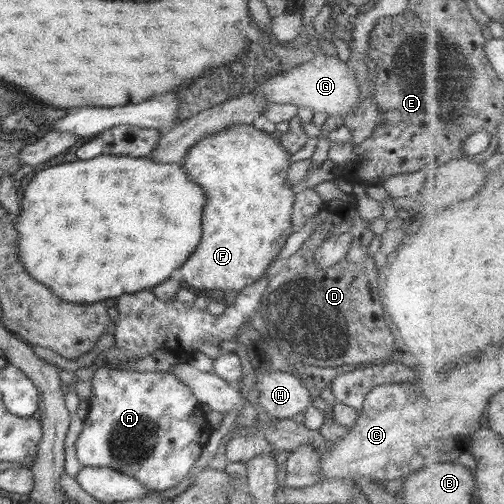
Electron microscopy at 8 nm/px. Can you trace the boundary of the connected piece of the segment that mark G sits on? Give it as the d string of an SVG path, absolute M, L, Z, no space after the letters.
M313 47L314 57L292 69L283 70L279 75L270 75L254 90L256 96L260 96L265 103L291 104L296 108L305 106L311 112L323 113L327 116L351 115L358 103L358 86L355 82L352 70L345 61L337 57L327 56Z

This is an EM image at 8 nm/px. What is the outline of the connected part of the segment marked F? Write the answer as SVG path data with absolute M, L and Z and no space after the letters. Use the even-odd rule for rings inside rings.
M243 123L230 124L219 132L201 137L188 148L184 160L181 162L181 166L184 168L188 179L193 181L193 184L197 184L197 186L201 187L201 190L204 192L205 204L203 205L200 218L201 228L203 228L203 230L201 230L201 240L197 243L191 256L189 256L189 258L178 268L181 273L181 282L183 284L185 283L187 286L189 285L194 289L201 290L219 290L222 293L228 291L239 292L245 288L245 286L260 279L264 275L264 272L269 270L269 266L271 266L278 250L292 233L290 229L290 212L294 201L294 194L291 192L291 185L289 185L286 179L286 172L289 166L289 155L290 154L278 143L278 139L274 139L269 133L256 130L252 125Z

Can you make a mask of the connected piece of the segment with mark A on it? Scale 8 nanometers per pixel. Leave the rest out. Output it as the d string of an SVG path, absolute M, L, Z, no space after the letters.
M94 368L90 380L89 405L82 419L82 430L75 440L76 458L83 467L107 467L132 476L148 490L167 490L186 477L193 462L199 458L212 433L201 404L188 386L169 372L129 372Z

